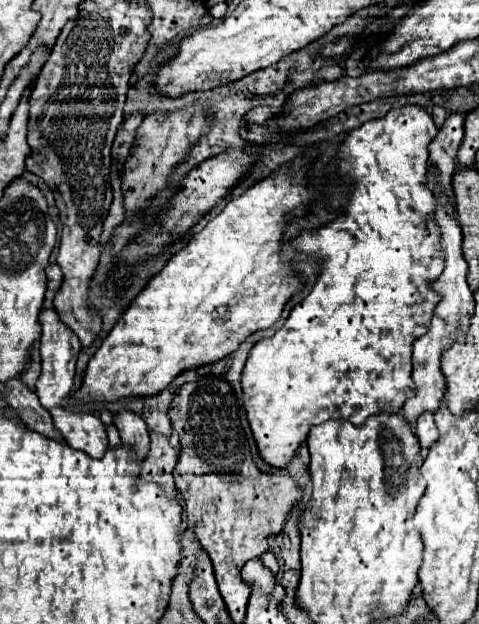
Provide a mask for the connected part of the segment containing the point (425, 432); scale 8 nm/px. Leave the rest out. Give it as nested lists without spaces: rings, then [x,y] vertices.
[[[424,413],[424,415],[418,419],[416,437],[418,437],[422,449],[430,449],[430,447],[438,441],[438,429],[436,429],[434,415],[432,415],[432,413]]]

